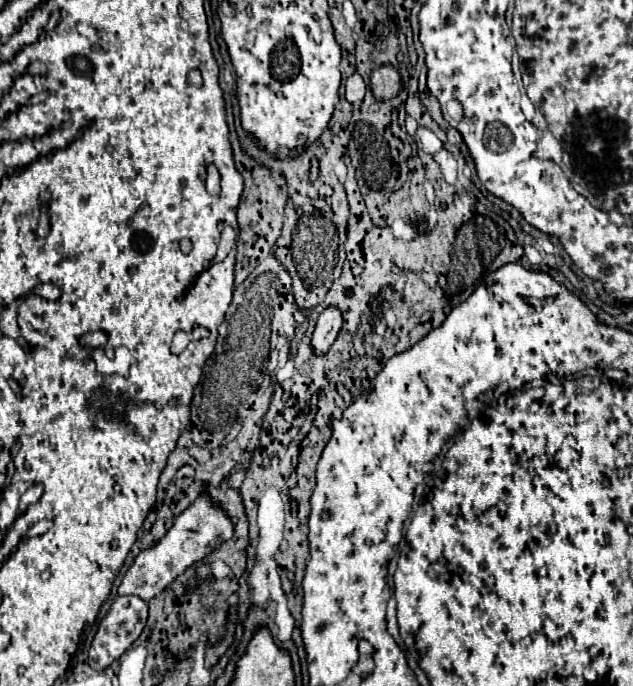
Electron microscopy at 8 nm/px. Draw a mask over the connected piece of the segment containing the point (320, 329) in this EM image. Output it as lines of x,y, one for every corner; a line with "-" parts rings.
326,308
318,322
316,322
316,328
310,336
310,344
312,344
312,350
316,356
322,356
330,350
330,346
334,344
338,332
342,328
342,314
338,308

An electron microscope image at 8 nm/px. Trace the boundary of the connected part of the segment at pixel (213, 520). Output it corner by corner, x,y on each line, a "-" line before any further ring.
202,494
188,510
184,510
180,516
176,516
174,526
168,530
168,534
160,542
156,542
148,550
142,550
136,556
134,564
128,568
128,572
122,578
122,584
118,586
118,594
120,596
136,594
146,602
152,600
168,584
172,584
172,580
178,574
182,574
188,566
204,560
204,556
208,556
214,548
218,548
220,544
230,540
232,530
234,530
234,526
226,518
226,514
220,508
216,508
216,504
212,504
206,494

